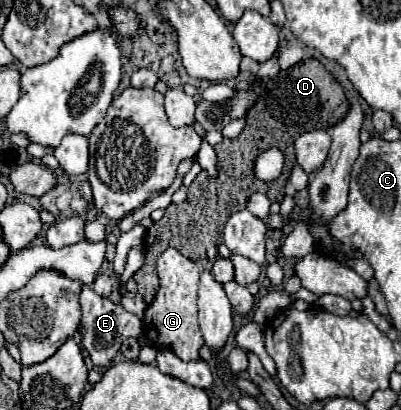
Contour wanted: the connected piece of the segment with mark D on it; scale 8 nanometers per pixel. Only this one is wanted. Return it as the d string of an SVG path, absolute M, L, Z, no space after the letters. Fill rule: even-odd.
M303 59L297 65L293 65L287 71L281 71L273 81L265 85L263 99L257 101L257 105L251 109L251 113L245 119L245 127L235 139L223 139L219 145L215 145L221 175L217 181L211 181L205 171L201 171L191 187L187 189L187 199L183 203L171 204L165 209L165 215L161 221L155 221L147 233L145 233L145 265L135 273L139 295L147 301L147 305L153 301L159 285L157 285L156 261L157 257L167 247L177 247L183 251L183 245L179 245L181 239L191 239L197 235L203 241L203 247L207 251L207 257L217 255L217 247L223 243L223 225L231 217L231 213L237 213L247 207L247 201L253 193L261 191L271 201L281 201L283 187L291 175L293 169L293 141L305 133L315 129L327 129L335 123L339 123L349 109L349 103L345 99L345 93L341 85L333 79L333 75L317 61L317 59ZM277 147L285 155L285 165L281 175L275 181L263 183L255 177L255 159L271 149ZM199 181L199 183L197 183Z

